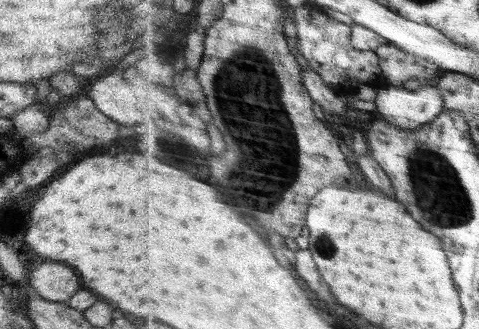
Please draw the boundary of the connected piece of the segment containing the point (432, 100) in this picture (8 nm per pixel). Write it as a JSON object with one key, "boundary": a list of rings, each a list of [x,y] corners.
{"boundary":[[[424,83],[419,91],[404,91],[403,88],[390,84],[380,90],[380,96],[375,102],[384,119],[396,126],[412,130],[436,120],[445,110],[442,91],[434,83]]]}

